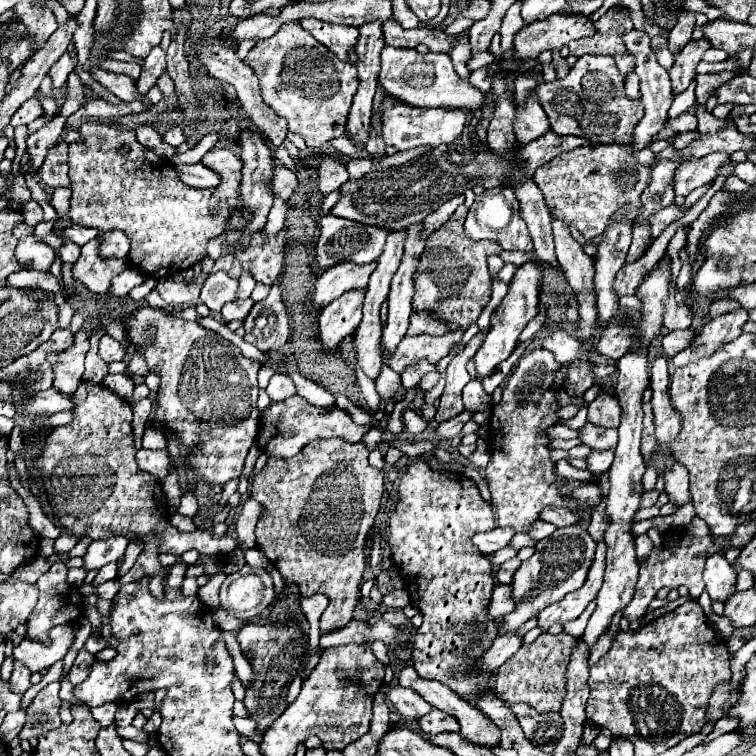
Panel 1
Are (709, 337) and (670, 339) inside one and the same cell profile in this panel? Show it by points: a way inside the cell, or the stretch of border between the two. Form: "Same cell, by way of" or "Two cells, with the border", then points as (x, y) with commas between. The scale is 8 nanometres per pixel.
Two cells, with the border (670, 360), (692, 343), (698, 331)

